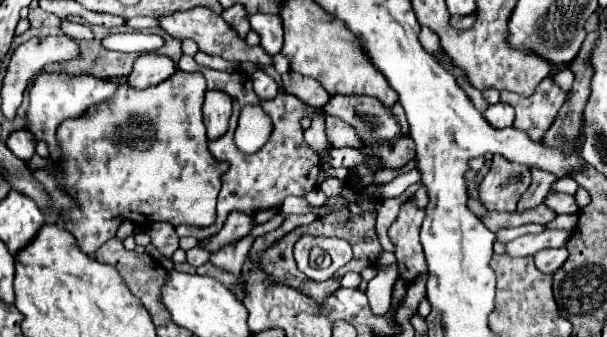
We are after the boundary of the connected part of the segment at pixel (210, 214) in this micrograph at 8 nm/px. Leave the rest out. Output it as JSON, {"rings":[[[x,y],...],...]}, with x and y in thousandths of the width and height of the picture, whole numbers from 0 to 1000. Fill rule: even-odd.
{"rings":[[[293,211],[287,217],[280,234],[273,234],[270,246],[257,252],[257,258],[247,258],[247,264],[237,264],[237,270],[224,270],[224,264],[214,264],[211,252],[198,252],[194,270],[188,276],[185,294],[165,306],[165,312],[155,312],[148,318],[138,341],[132,341],[129,353],[109,353],[99,377],[96,377],[96,418],[99,418],[99,436],[102,436],[102,454],[105,454],[105,472],[109,472],[109,490],[102,478],[102,496],[105,496],[105,519],[96,525],[96,549],[102,561],[109,561],[119,585],[122,585],[122,614],[115,626],[109,626],[109,680],[125,703],[129,715],[129,733],[142,751],[142,757],[155,757],[155,745],[175,721],[178,709],[185,709],[191,697],[191,680],[198,662],[188,662],[191,650],[227,650],[227,644],[237,644],[237,650],[247,650],[247,656],[277,656],[283,662],[287,674],[297,668],[297,662],[306,662],[306,668],[320,668],[320,674],[346,674],[346,662],[356,656],[356,585],[359,585],[359,567],[362,567],[362,519],[369,513],[366,490],[359,478],[353,478],[353,466],[343,454],[343,407],[339,407],[339,377],[333,365],[333,300],[336,300],[336,276],[339,276],[339,234],[336,223],[329,217],[303,217],[303,211]],[[237,353],[241,365],[247,365],[247,377],[254,377],[254,389],[237,389]],[[254,407],[254,424],[247,424],[247,436],[234,436],[234,424],[227,424],[227,412],[250,412]]]}

